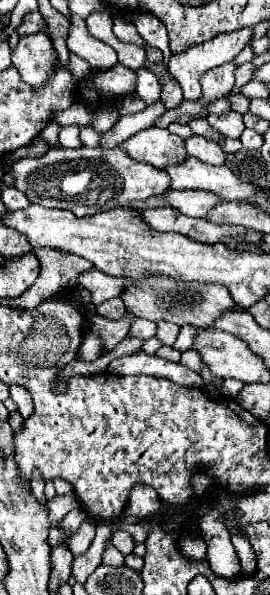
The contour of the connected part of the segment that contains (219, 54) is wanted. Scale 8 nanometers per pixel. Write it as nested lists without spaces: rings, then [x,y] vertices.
[[[241,28],[237,32],[219,34],[213,42],[191,46],[185,54],[171,56],[169,72],[177,78],[183,88],[183,96],[189,102],[197,102],[202,95],[199,76],[203,70],[211,70],[225,62],[231,62],[251,40],[253,28]]]

